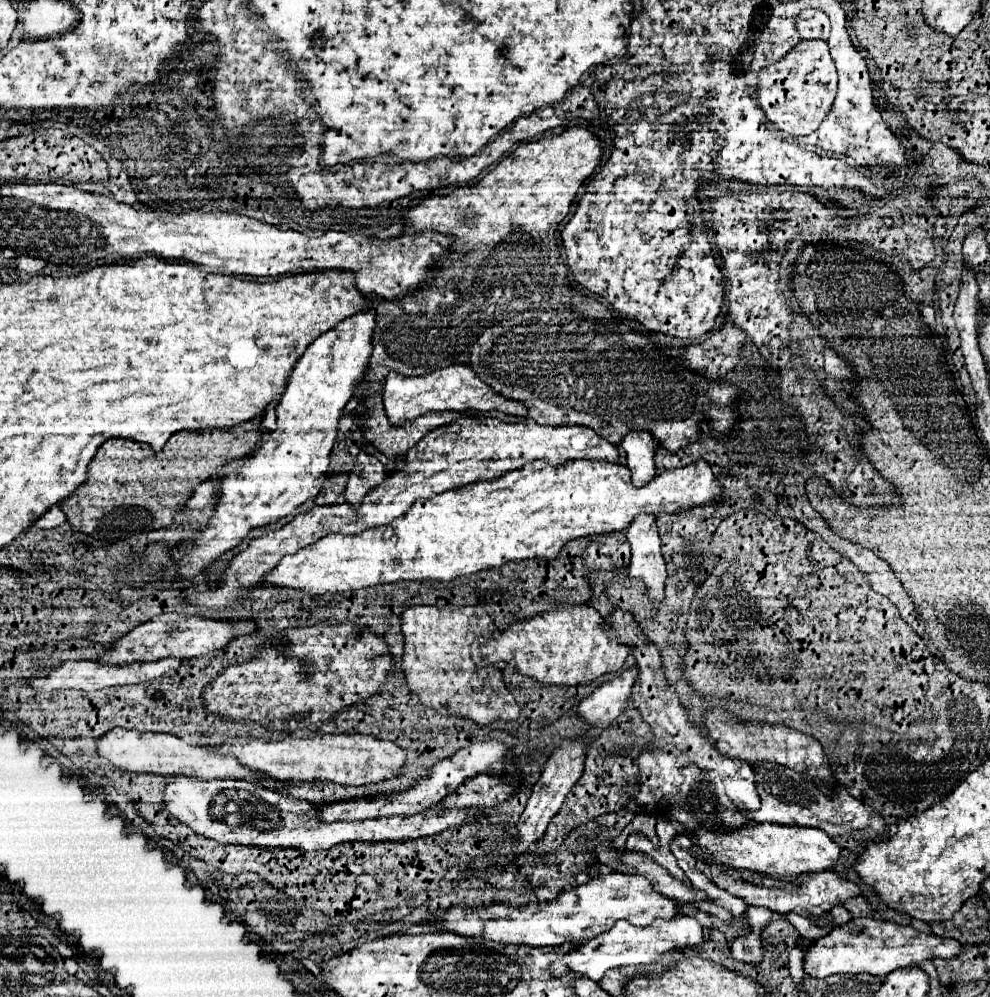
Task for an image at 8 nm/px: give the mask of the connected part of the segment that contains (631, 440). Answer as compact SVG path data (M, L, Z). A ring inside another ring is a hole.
M631 430L625 434L621 448L625 450L625 464L631 470L631 480L635 486L645 486L653 474L657 474L655 468L655 448L657 442L651 432L647 430Z

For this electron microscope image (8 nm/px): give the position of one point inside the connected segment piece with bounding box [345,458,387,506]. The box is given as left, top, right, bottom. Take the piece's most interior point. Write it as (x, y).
(372, 472)

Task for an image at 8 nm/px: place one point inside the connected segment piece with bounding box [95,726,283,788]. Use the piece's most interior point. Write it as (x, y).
(126, 749)

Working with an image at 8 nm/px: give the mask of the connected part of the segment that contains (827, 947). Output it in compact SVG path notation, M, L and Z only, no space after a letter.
M853 918L843 926L833 928L827 936L815 940L805 954L803 968L813 978L827 978L829 974L873 974L873 976L887 976L897 968L917 966L923 960L935 958L955 958L961 954L961 942L949 938L937 938L935 934L925 934L915 930L913 926L901 926L895 922L883 922L875 918Z

